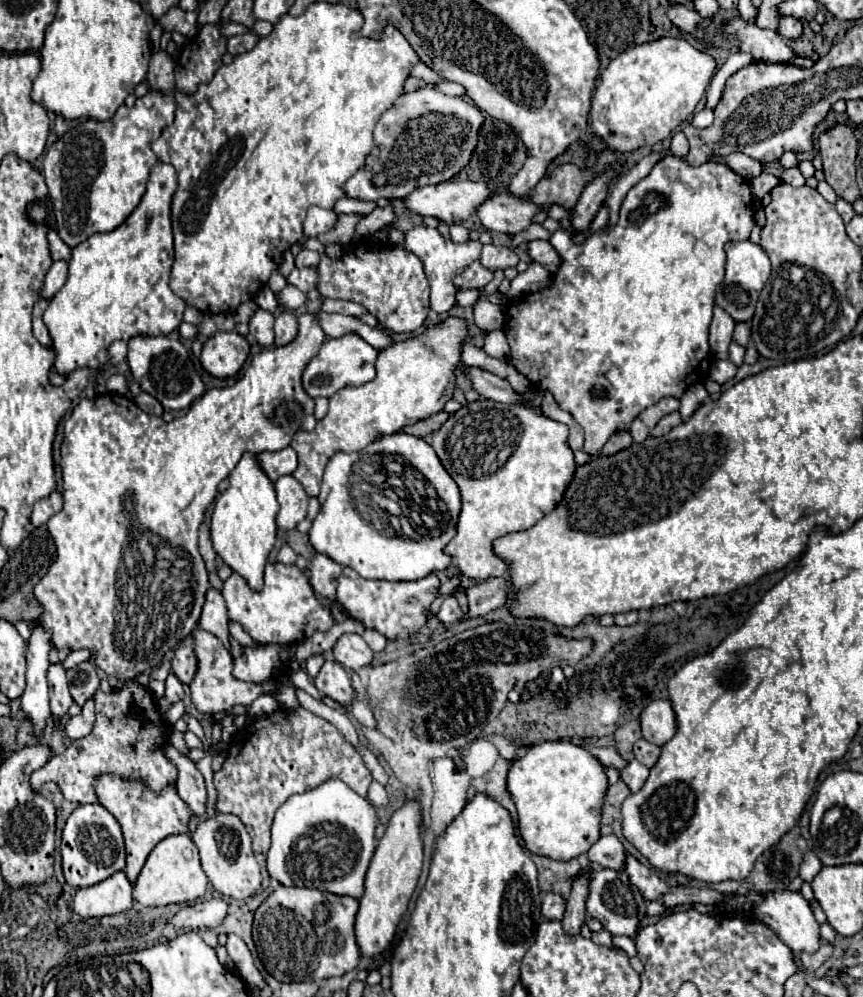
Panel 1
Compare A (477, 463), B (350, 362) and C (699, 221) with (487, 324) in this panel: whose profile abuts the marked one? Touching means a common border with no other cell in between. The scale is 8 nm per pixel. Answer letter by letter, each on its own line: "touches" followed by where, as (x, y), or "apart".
A: apart
B: apart
C: touches (503, 317)

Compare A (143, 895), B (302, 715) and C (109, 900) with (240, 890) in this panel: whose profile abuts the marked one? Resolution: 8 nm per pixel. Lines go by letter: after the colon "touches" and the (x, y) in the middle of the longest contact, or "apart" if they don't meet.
A: touches (200, 859)
B: touches (243, 825)
C: apart

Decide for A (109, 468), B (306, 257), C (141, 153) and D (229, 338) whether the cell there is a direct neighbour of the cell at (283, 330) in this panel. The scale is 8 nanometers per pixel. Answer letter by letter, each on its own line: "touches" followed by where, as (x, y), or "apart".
A: touches (293, 338)
B: apart
C: apart
D: apart

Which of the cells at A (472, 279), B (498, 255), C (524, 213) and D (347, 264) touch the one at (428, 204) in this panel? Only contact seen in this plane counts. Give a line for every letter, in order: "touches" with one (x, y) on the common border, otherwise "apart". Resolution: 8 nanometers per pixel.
A: apart
B: apart
C: touches (483, 201)
D: apart

